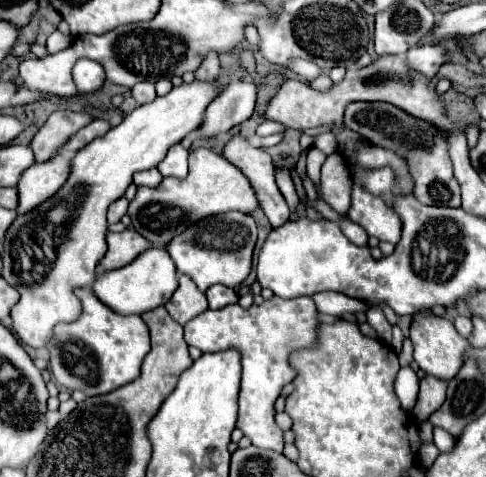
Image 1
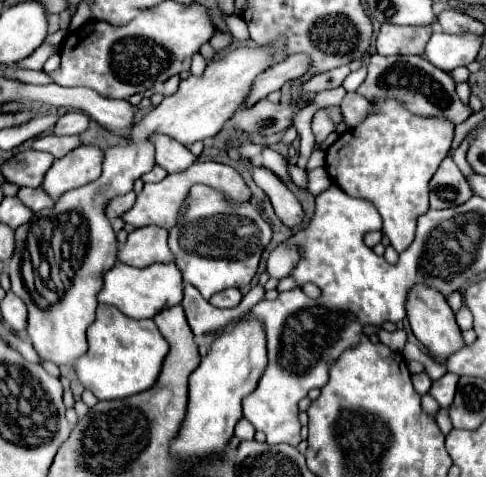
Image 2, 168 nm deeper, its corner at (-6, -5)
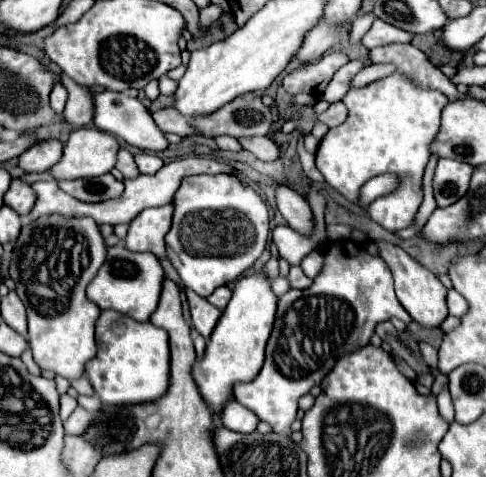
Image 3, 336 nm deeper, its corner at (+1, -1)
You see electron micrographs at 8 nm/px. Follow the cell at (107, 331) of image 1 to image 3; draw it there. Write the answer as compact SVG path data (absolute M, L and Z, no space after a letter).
M103 311L97 321L97 355L87 363L87 379L91 381L95 395L105 405L137 405L151 403L163 397L169 389L169 337L167 331L153 323L137 323L117 311Z

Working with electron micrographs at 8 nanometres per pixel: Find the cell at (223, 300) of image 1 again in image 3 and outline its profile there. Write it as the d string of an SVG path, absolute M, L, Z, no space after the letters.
M217 287L217 289L207 297L207 301L209 301L211 305L219 307L219 309L225 309L225 305L227 305L229 299L231 299L231 289L229 289L229 287Z

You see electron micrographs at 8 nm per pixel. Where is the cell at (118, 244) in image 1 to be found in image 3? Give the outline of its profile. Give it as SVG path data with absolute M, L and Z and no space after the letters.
M173 201L163 207L153 207L141 211L131 223L125 245L131 251L149 251L153 255L167 255L165 253L165 235L171 227L173 219Z

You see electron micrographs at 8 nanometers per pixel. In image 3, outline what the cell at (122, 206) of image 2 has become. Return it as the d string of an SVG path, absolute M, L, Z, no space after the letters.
M105 173L101 177L89 177L89 179L73 179L73 181L59 181L59 187L73 195L75 199L83 199L87 203L99 203L113 199L123 193L123 181L115 179L111 173Z

